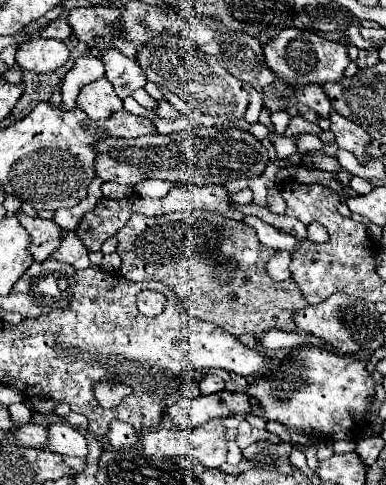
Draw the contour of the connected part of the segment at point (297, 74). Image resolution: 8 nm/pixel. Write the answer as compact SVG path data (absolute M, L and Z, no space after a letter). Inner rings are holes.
M285 28L275 38L271 38L267 44L263 44L265 60L269 70L275 74L275 82L281 82L287 88L301 90L307 84L327 84L327 82L339 82L345 68L349 66L347 48L341 42L323 40L317 34L311 34L307 30L299 28Z

